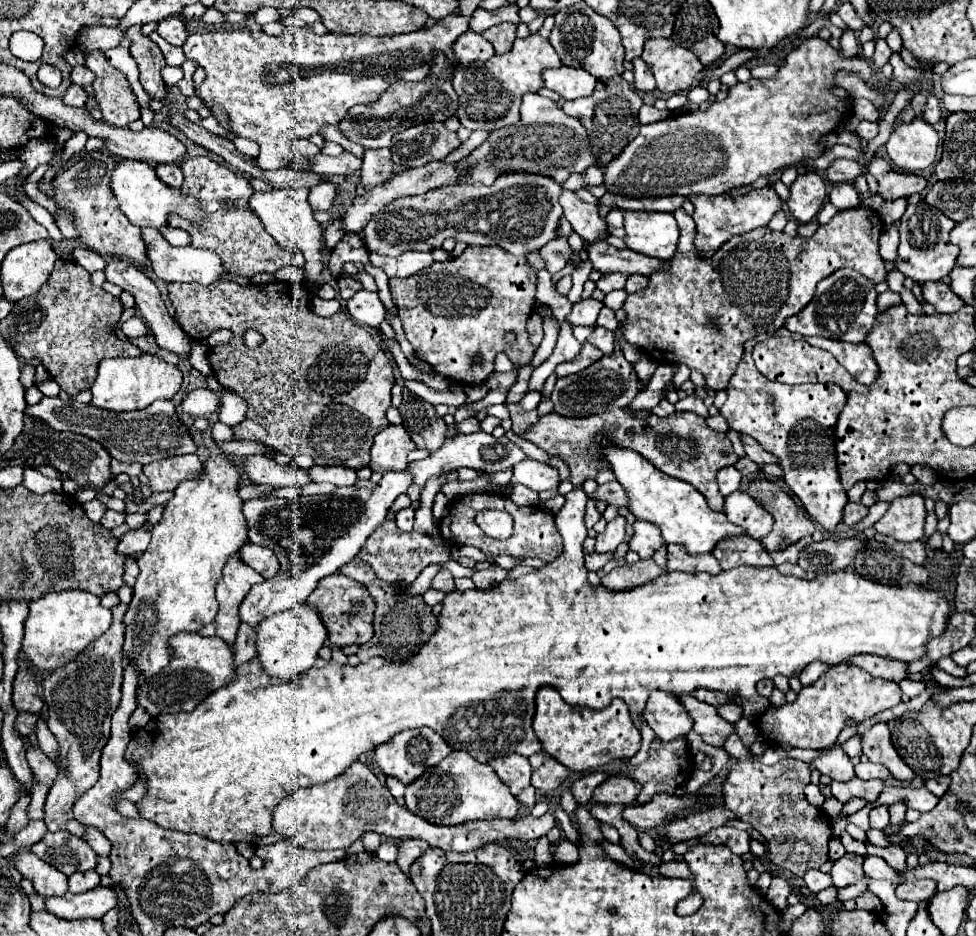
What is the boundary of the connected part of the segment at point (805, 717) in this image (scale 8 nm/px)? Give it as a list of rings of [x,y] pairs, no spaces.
[[[832,666],[832,670],[824,672],[812,686],[802,688],[794,704],[766,710],[758,720],[758,728],[768,740],[774,740],[774,744],[818,750],[834,744],[848,720],[862,724],[864,720],[900,704],[900,694],[902,692],[898,684],[872,678],[858,666]]]

